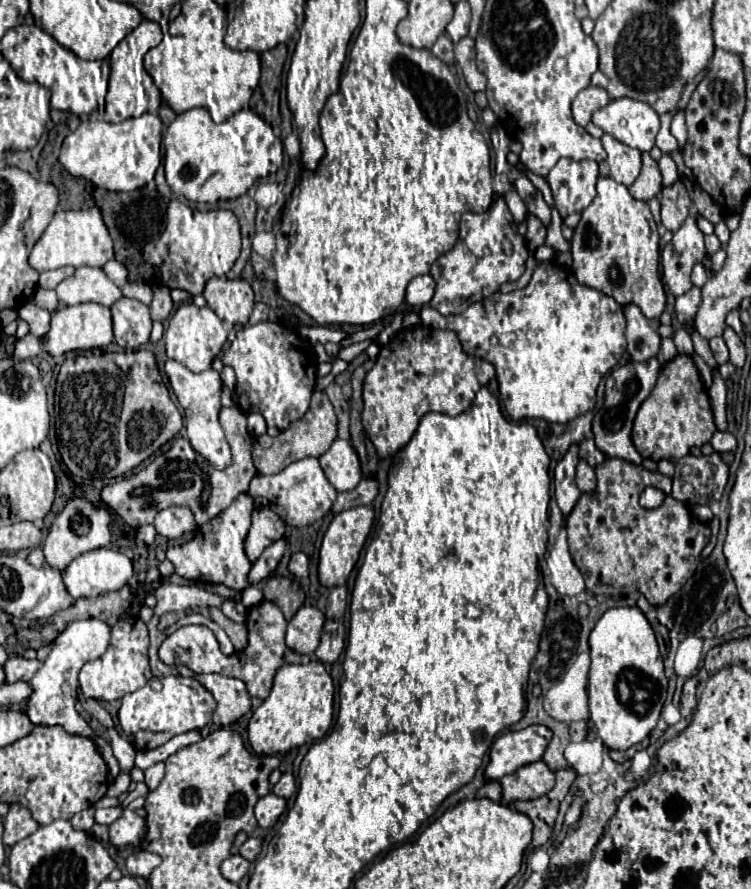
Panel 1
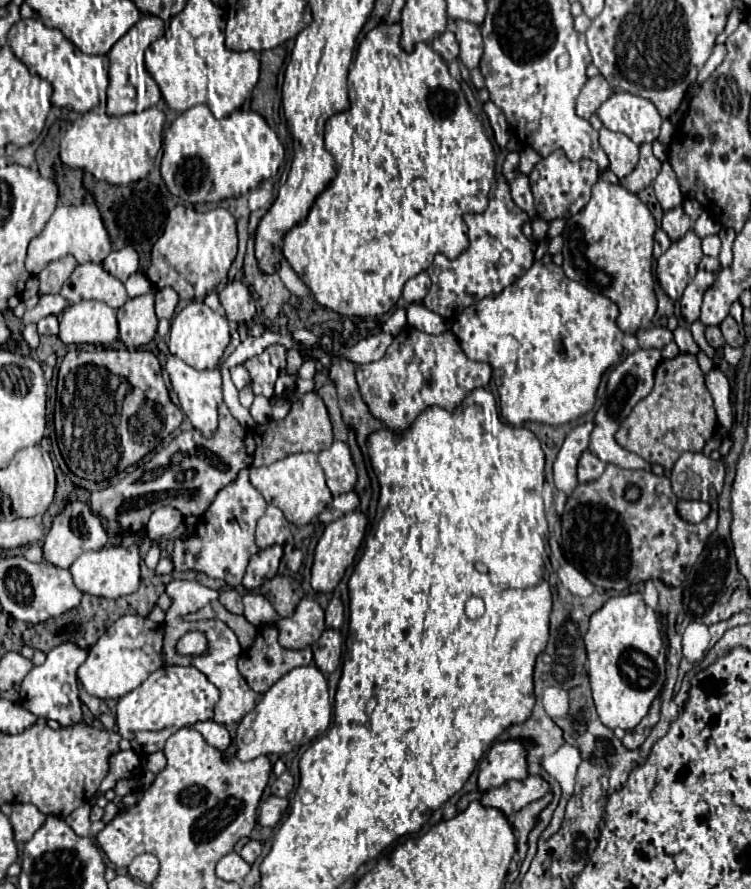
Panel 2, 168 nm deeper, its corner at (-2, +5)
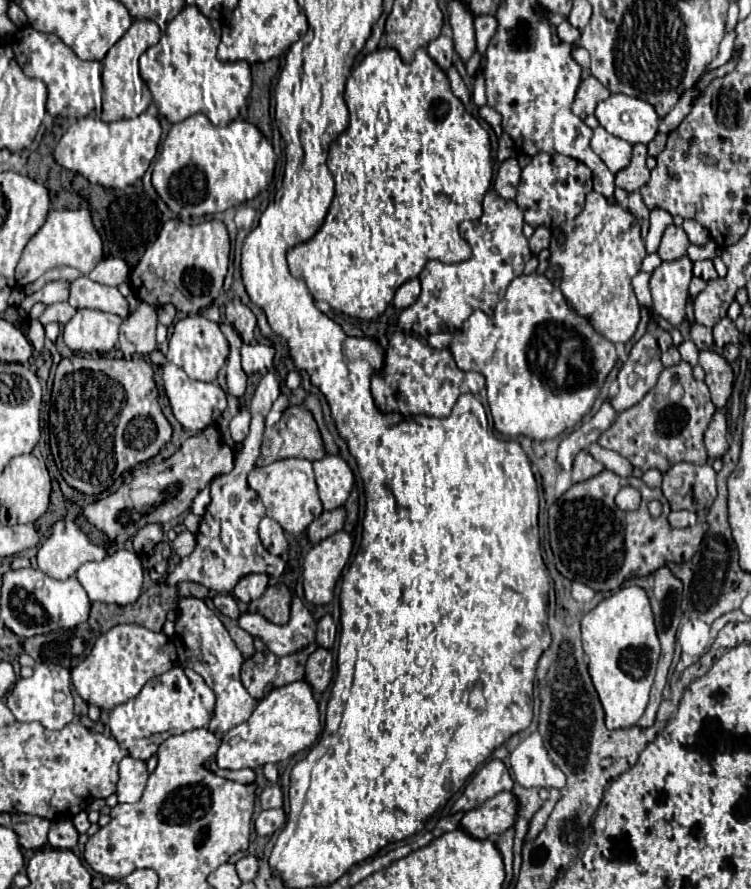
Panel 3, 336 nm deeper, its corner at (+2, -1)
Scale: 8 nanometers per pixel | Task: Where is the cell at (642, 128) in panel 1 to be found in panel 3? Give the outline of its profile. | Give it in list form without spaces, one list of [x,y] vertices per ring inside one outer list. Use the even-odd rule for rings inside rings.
[[[612,94],[608,100],[600,102],[596,106],[596,118],[612,136],[630,144],[648,144],[656,136],[660,122],[650,102],[626,94]]]

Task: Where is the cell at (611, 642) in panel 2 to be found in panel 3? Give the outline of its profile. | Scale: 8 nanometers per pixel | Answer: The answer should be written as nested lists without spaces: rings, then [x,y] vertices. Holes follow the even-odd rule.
[[[626,586],[592,608],[582,618],[582,644],[590,658],[588,670],[592,682],[606,712],[606,726],[610,730],[636,726],[648,704],[660,656],[660,642],[646,590],[640,586]]]

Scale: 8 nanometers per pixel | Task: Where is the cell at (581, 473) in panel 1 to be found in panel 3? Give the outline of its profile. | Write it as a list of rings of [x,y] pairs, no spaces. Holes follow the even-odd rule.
[[[582,450],[576,458],[574,458],[574,466],[572,466],[572,480],[574,482],[582,482],[588,480],[596,474],[600,474],[604,470],[604,466],[600,462],[596,462],[586,450]]]

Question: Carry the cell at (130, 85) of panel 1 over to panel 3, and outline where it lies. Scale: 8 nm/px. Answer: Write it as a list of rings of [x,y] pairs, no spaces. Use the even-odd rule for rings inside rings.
[[[134,20],[128,32],[108,50],[106,58],[102,60],[102,84],[104,84],[104,96],[102,96],[102,120],[104,122],[116,122],[135,118],[143,113],[152,103],[151,93],[142,80],[139,70],[140,54],[144,54],[150,46],[158,44],[160,40],[160,28],[152,20]]]

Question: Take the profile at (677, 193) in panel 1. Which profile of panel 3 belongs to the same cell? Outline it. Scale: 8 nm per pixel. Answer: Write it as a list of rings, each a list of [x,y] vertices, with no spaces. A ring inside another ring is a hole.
[[[670,224],[662,236],[662,242],[660,242],[660,248],[658,248],[658,256],[664,260],[664,262],[672,262],[672,260],[678,260],[686,254],[686,248],[690,246],[688,242],[688,236],[684,232],[682,226],[674,226]]]

